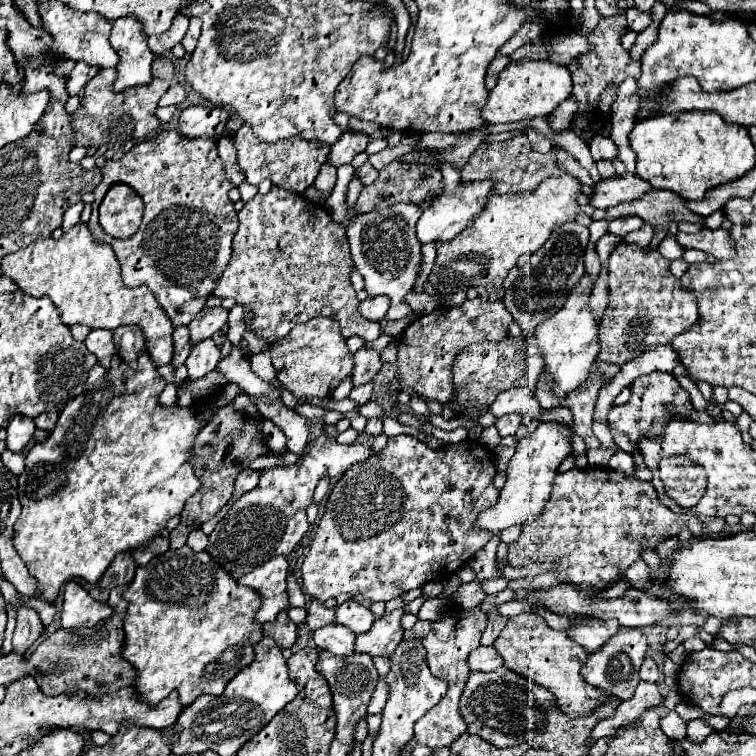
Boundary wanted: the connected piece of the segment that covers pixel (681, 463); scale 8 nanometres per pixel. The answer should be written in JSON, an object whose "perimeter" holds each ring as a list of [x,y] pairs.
{"perimeter":[[[668,457],[660,461],[660,479],[666,495],[684,509],[694,507],[702,499],[707,487],[707,476],[700,465],[684,457]]]}

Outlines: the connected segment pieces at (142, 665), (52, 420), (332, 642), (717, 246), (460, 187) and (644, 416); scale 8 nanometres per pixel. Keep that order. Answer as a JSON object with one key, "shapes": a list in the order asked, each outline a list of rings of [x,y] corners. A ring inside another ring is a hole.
{"shapes":[[[[184,545],[154,557],[148,565],[136,569],[132,583],[124,591],[124,599],[130,605],[124,619],[126,645],[122,655],[138,669],[136,689],[146,703],[154,705],[174,689],[180,693],[182,705],[190,705],[204,693],[222,695],[226,683],[254,661],[254,645],[262,639],[262,625],[254,623],[254,615],[262,605],[262,595],[238,585],[206,551],[194,551]],[[230,647],[234,647],[234,653],[226,653],[228,657],[224,659],[224,651]]],[[[42,413],[42,415],[38,415],[34,421],[36,421],[36,427],[38,427],[38,429],[52,431],[54,425],[56,425],[56,419],[58,419],[58,413]]],[[[326,625],[314,631],[314,643],[318,649],[326,649],[334,655],[354,653],[354,633],[342,625]]],[[[704,227],[694,235],[678,231],[676,241],[682,247],[700,249],[704,253],[714,255],[716,259],[732,259],[734,257],[734,245],[730,241],[728,231],[724,231],[724,229],[708,229],[708,227]]],[[[442,165],[442,175],[444,175],[444,193],[440,199],[436,199],[428,209],[424,209],[422,217],[416,223],[416,239],[420,243],[430,243],[430,241],[438,241],[438,239],[452,239],[454,235],[458,235],[478,213],[480,209],[486,205],[488,193],[492,189],[490,181],[482,181],[482,183],[462,183],[460,181],[460,173],[452,167],[452,165]]],[[[654,371],[650,375],[642,375],[640,379],[636,379],[632,383],[630,401],[626,405],[612,407],[608,413],[608,423],[612,429],[624,433],[630,439],[630,443],[638,445],[640,439],[644,439],[644,437],[660,435],[666,429],[666,423],[688,419],[688,413],[692,413],[692,411],[694,411],[694,405],[690,403],[688,391],[680,387],[680,383],[674,379],[674,375]],[[670,407],[674,407],[674,413],[668,411]]]]}

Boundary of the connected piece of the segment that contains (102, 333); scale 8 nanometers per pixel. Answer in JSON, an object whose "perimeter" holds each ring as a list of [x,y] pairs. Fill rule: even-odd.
{"perimeter":[[[92,329],[86,337],[86,347],[90,353],[98,357],[98,363],[108,367],[112,355],[116,355],[116,345],[112,343],[112,331],[106,329]]]}

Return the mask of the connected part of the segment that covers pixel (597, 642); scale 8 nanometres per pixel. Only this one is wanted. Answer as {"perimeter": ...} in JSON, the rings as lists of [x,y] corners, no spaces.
{"perimeter":[[[570,615],[568,621],[570,627],[564,633],[570,635],[570,639],[582,645],[588,653],[596,651],[620,629],[620,625],[614,621],[600,621],[596,617],[586,617],[586,615]]]}

